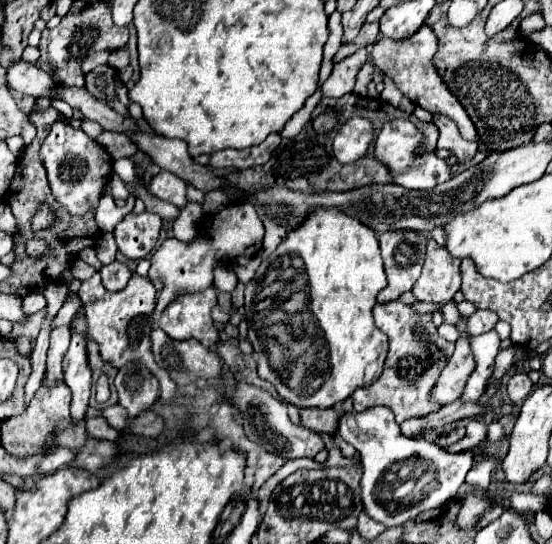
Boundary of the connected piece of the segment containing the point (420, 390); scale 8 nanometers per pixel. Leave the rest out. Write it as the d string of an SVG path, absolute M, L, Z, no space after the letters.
M400 300L376 304L374 322L376 328L390 338L390 350L382 376L376 382L362 386L354 392L354 410L366 410L370 406L384 404L396 414L398 424L408 418L438 410L440 406L434 406L434 402L430 402L430 390L436 384L448 358L452 356L454 344L438 336L430 314L418 314Z

